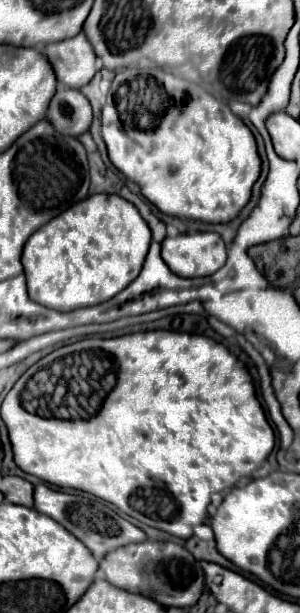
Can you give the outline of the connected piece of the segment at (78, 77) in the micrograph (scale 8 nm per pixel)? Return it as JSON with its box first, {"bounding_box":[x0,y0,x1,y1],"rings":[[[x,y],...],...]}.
{"bounding_box":[42,32,96,88],"rings":[[[82,32],[64,42],[46,44],[42,54],[52,64],[58,82],[68,88],[82,88],[96,74],[96,54]]]}

